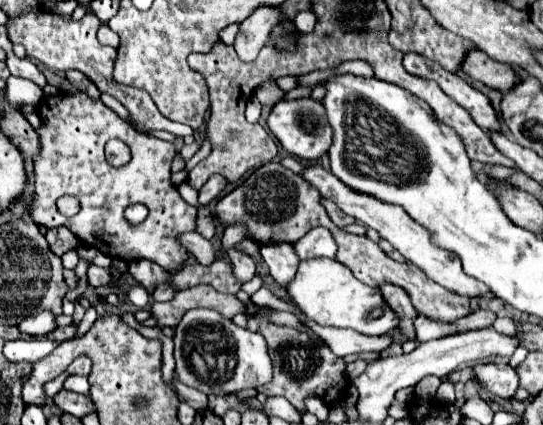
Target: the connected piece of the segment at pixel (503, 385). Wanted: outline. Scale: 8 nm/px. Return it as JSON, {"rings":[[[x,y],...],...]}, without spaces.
{"rings":[[[504,361],[474,365],[474,379],[480,381],[482,387],[486,387],[490,393],[504,399],[510,399],[518,389],[516,371]]]}

